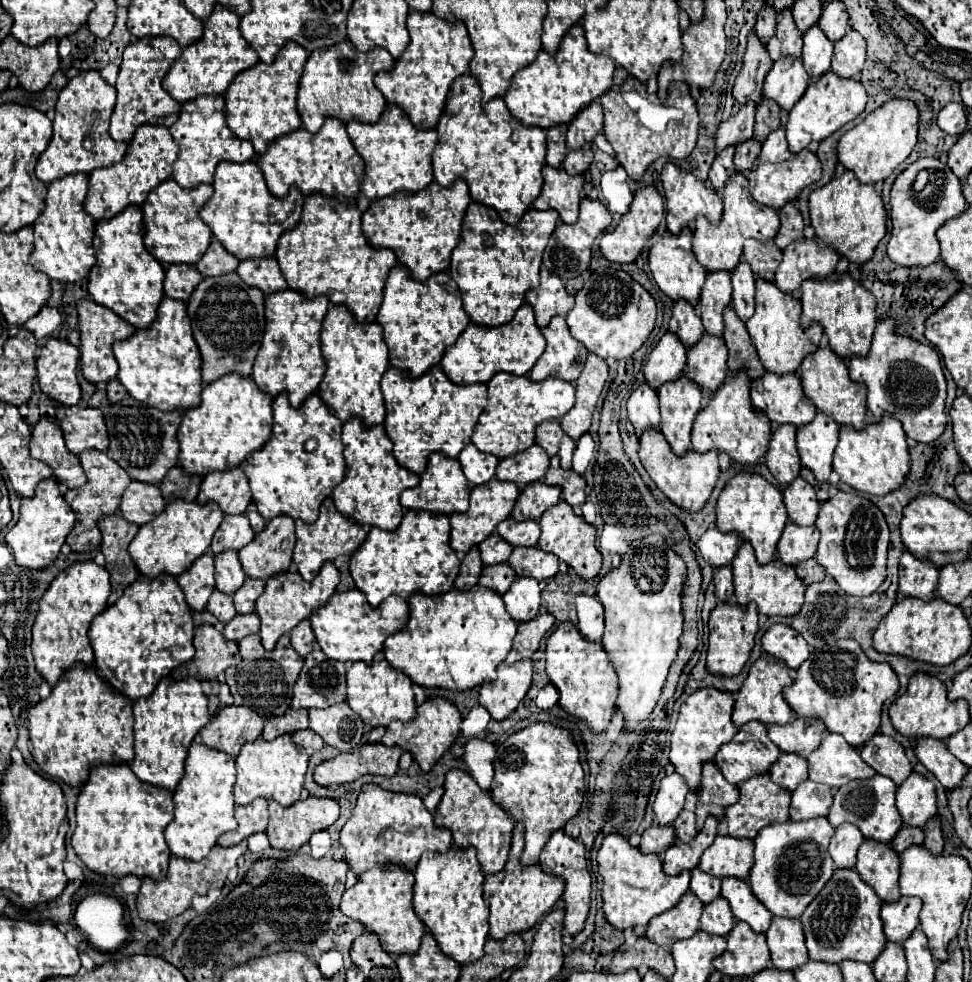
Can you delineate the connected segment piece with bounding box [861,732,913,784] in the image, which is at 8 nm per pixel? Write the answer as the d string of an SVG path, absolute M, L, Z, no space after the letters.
M881 732L865 742L865 746L861 748L861 756L871 768L875 768L877 774L889 776L895 784L901 784L913 770L905 756L905 748L891 736L885 736Z

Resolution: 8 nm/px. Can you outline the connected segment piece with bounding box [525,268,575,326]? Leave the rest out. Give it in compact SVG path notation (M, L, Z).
M541 268L541 284L535 290L525 294L535 310L535 320L539 326L547 326L553 316L565 316L573 308L573 296L565 290L563 280L557 274L551 274L547 268Z

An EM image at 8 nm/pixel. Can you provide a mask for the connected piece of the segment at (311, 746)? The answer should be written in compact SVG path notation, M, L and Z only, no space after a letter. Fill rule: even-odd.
M297 730L295 734L291 734L291 738L293 738L293 742L297 742L297 744L301 744L303 748L307 748L309 752L315 752L315 750L321 750L323 748L323 738L319 738L319 734L315 734L313 730Z

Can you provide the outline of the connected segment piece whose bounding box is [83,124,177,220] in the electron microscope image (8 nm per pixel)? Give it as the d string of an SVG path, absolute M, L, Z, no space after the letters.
M151 124L139 126L139 130L135 130L135 134L127 146L125 158L121 162L117 162L115 166L107 166L107 168L99 168L99 170L91 172L89 192L83 202L83 208L95 220L101 220L101 218L113 218L129 204L141 206L145 202L147 194L171 176L171 166L173 166L175 154L177 154L177 142L171 138L171 132L165 126L151 126Z

